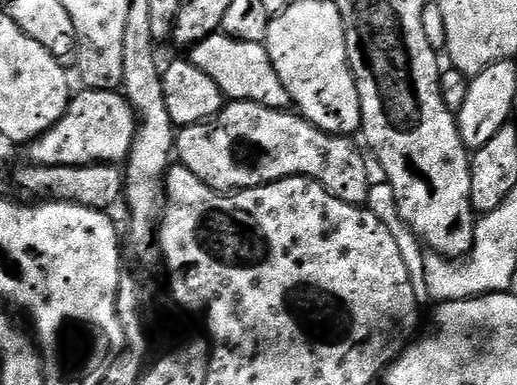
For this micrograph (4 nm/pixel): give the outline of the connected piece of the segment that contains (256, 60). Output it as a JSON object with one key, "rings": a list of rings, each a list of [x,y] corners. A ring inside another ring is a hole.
{"rings":[[[219,32],[197,42],[189,51],[188,60],[196,64],[196,68],[200,68],[204,76],[212,76],[212,80],[216,80],[216,86],[227,99],[255,102],[273,110],[291,109],[288,88],[284,88],[280,76],[276,76],[276,68],[272,68],[272,60],[261,42],[241,42]]]}

